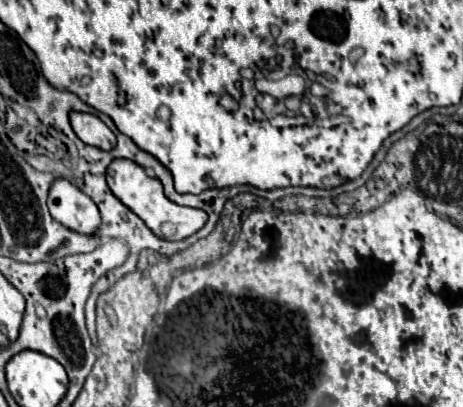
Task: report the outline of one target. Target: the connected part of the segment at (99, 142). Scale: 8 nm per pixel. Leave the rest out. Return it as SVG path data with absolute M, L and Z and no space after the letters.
M70 112L70 124L76 132L76 136L90 144L90 146L98 146L102 150L110 150L116 144L116 136L114 132L94 114L86 114L86 112Z

